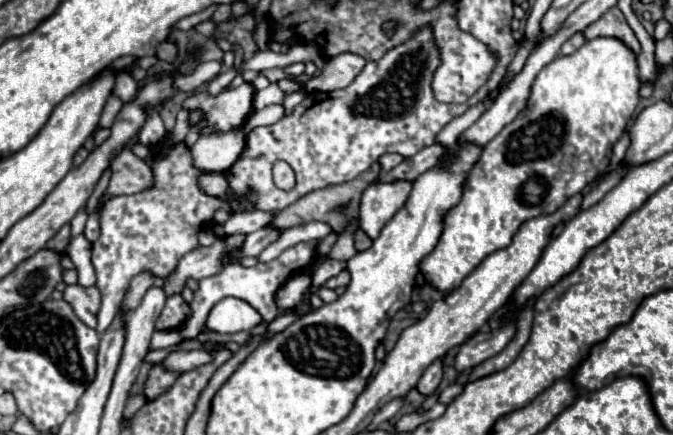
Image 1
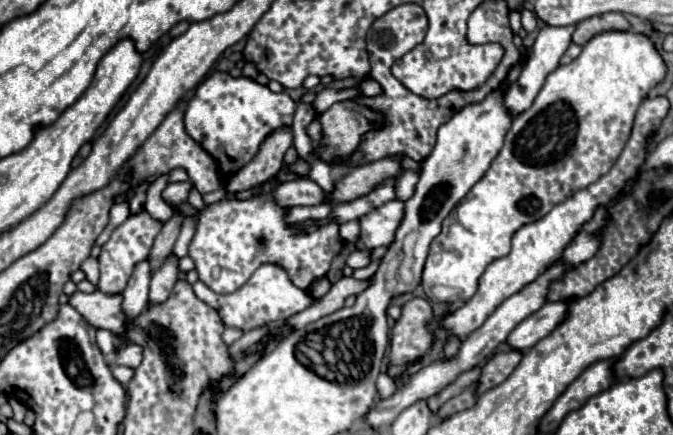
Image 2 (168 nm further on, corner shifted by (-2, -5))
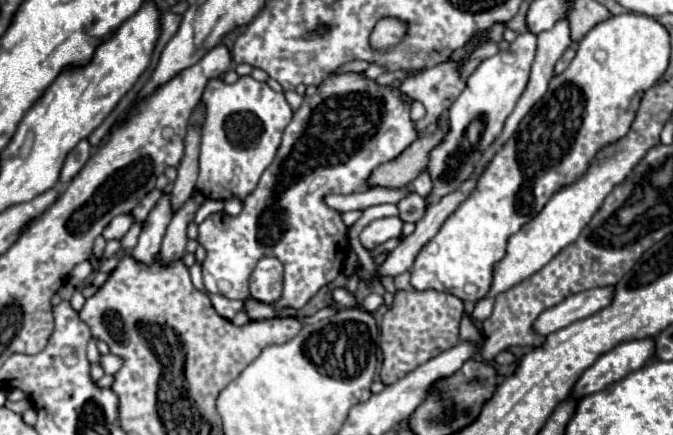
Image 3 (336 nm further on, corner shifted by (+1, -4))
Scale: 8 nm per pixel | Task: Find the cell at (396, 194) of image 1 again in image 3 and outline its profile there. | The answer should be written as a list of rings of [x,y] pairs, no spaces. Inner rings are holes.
[[[399,217],[375,219],[361,231],[361,243],[367,249],[373,249],[373,247],[385,243],[391,237],[399,237],[401,235],[401,227],[403,227],[403,221]]]

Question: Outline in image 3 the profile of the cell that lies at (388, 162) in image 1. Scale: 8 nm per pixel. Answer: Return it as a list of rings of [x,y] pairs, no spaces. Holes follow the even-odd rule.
[[[421,171],[421,173],[419,173],[419,177],[417,177],[411,185],[413,185],[413,189],[415,189],[421,197],[425,197],[425,195],[431,191],[431,187],[433,187],[431,177],[429,177],[429,173],[427,173],[427,171]]]

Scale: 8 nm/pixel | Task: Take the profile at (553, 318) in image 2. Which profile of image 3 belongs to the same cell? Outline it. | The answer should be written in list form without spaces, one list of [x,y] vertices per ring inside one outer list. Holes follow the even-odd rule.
[[[613,287],[589,289],[589,291],[575,293],[575,295],[567,297],[565,301],[561,301],[559,305],[543,311],[535,319],[533,331],[539,335],[549,335],[553,331],[559,331],[559,329],[607,307],[611,303],[611,297],[613,297]]]

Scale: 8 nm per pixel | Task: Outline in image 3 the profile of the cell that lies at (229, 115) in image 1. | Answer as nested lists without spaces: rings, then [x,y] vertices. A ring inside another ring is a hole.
[[[239,77],[233,85],[225,83],[223,79],[211,79],[203,91],[201,103],[205,107],[205,119],[201,135],[197,191],[207,199],[245,199],[255,189],[261,173],[271,165],[281,143],[283,129],[291,121],[293,111],[283,93],[275,93],[267,83],[259,83],[253,77]]]

